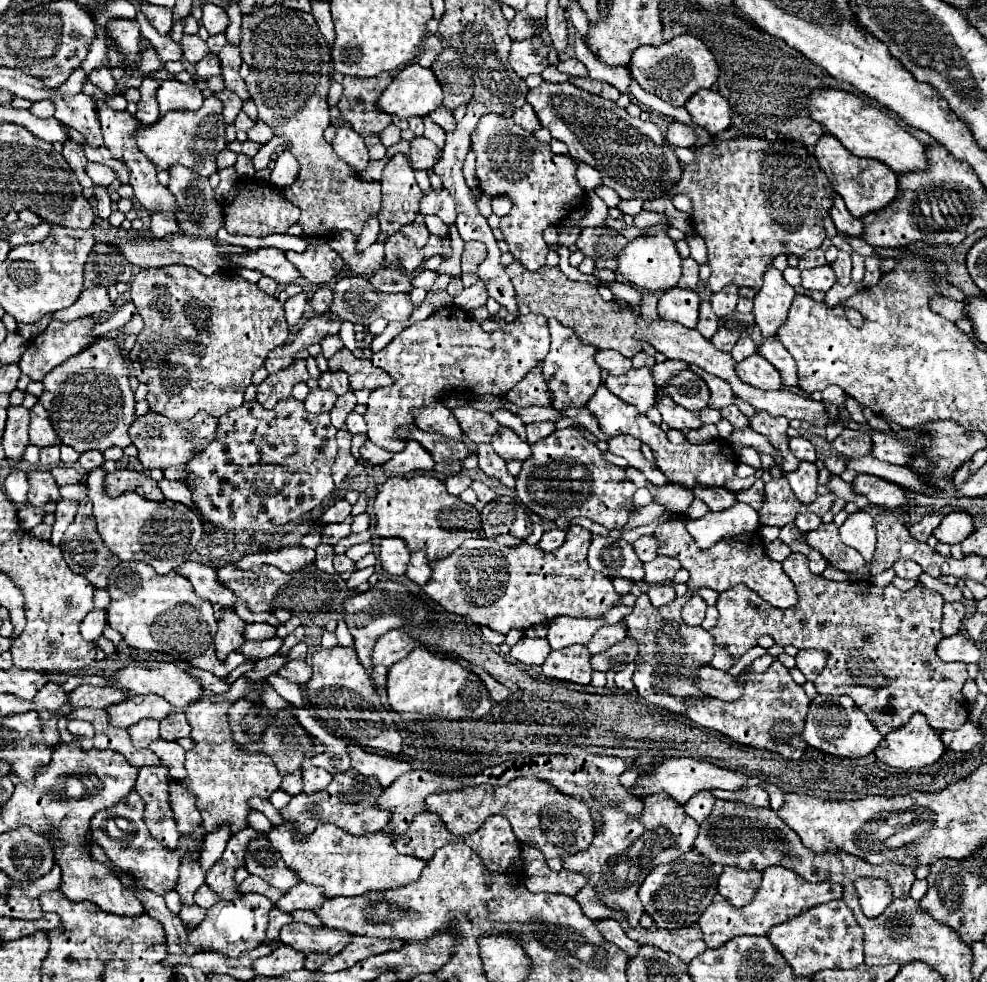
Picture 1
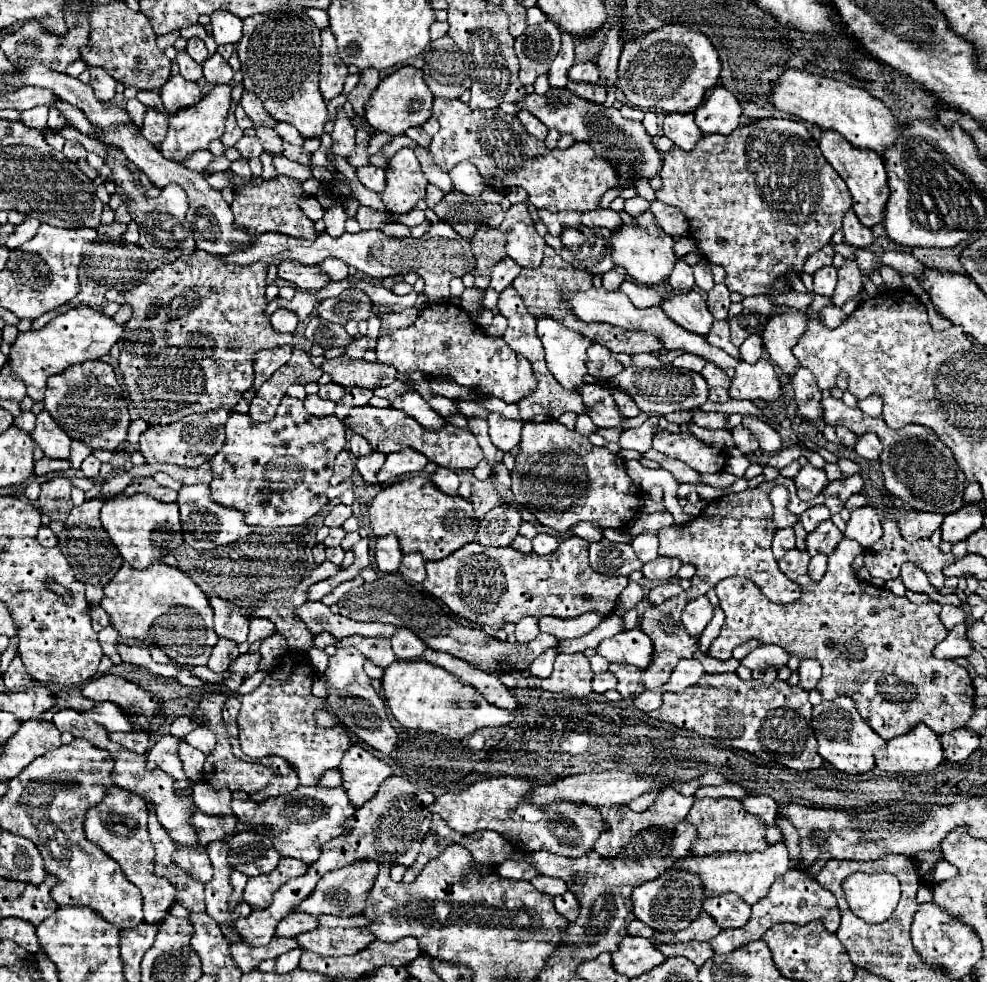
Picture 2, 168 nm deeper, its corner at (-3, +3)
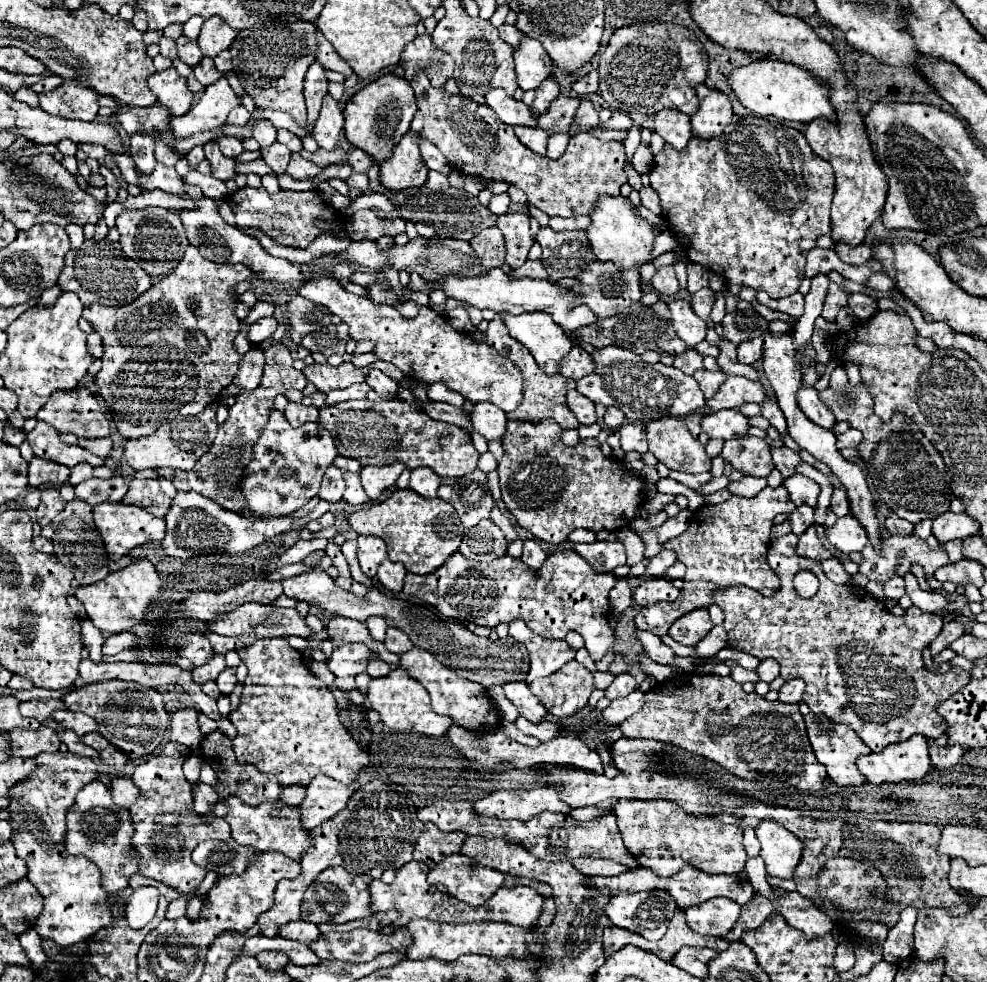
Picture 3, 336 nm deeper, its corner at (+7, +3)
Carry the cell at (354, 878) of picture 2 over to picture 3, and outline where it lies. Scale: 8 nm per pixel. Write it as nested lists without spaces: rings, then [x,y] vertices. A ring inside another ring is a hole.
[[[329,867],[325,869],[317,881],[309,885],[301,905],[301,919],[309,923],[347,923],[353,919],[363,919],[373,915],[369,885],[373,877],[369,875],[351,875],[343,867]]]

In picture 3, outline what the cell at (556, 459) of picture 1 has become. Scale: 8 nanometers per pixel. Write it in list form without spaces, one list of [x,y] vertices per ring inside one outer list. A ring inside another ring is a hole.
[[[553,419],[533,421],[507,421],[507,431],[503,435],[505,455],[499,461],[499,479],[503,503],[517,519],[517,525],[527,529],[535,539],[545,543],[563,543],[571,531],[589,529],[589,531],[619,531],[629,525],[645,501],[643,479],[639,479],[631,469],[613,457],[605,457],[599,449],[597,439],[583,439],[577,447],[567,447],[561,441],[561,427]]]

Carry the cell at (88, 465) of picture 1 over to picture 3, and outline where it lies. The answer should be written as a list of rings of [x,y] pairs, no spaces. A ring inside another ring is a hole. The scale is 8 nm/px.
[[[79,463],[79,465],[75,465],[73,469],[71,469],[71,475],[69,475],[69,485],[71,487],[75,487],[75,485],[79,485],[79,483],[83,483],[85,479],[91,479],[93,477],[93,467],[89,467],[87,463]]]

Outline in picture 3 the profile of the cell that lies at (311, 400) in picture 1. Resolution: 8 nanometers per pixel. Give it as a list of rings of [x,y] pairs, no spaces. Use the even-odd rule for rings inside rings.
[[[289,403],[285,407],[285,419],[291,423],[291,427],[301,427],[303,423],[317,421],[319,409],[317,407],[305,407],[301,403]]]

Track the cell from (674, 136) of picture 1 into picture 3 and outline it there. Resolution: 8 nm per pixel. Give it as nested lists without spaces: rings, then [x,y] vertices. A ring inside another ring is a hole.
[[[663,109],[655,115],[655,131],[671,143],[675,149],[685,149],[687,141],[693,137],[689,115],[677,109]]]

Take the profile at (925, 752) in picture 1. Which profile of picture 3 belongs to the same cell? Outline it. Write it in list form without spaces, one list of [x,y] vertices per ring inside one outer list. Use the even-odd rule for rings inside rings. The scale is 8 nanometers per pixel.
[[[913,735],[903,743],[885,747],[881,753],[869,753],[857,759],[857,767],[873,785],[919,781],[931,767],[927,747],[929,743],[923,735]]]

